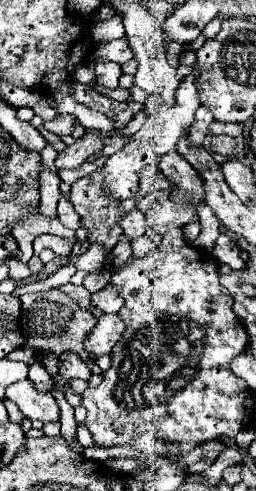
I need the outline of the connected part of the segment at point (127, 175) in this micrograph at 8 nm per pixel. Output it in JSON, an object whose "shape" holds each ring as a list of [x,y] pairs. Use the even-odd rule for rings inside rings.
{"shape":[[[194,67],[190,75],[186,75],[178,89],[176,89],[176,103],[174,105],[162,105],[160,111],[148,117],[148,121],[142,125],[142,129],[130,137],[130,141],[114,153],[106,165],[104,165],[104,193],[112,195],[114,199],[128,199],[138,193],[138,175],[140,169],[156,163],[164,153],[174,151],[180,137],[190,133],[190,125],[194,121],[194,111],[200,107],[200,97],[198,97],[198,69]]]}

